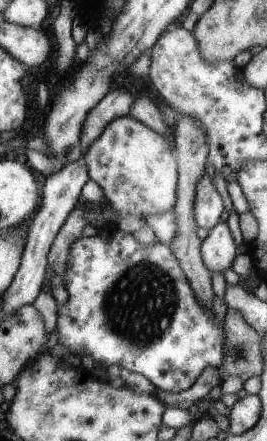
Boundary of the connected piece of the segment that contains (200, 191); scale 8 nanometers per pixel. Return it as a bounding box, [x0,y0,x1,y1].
[193,170,223,229]

